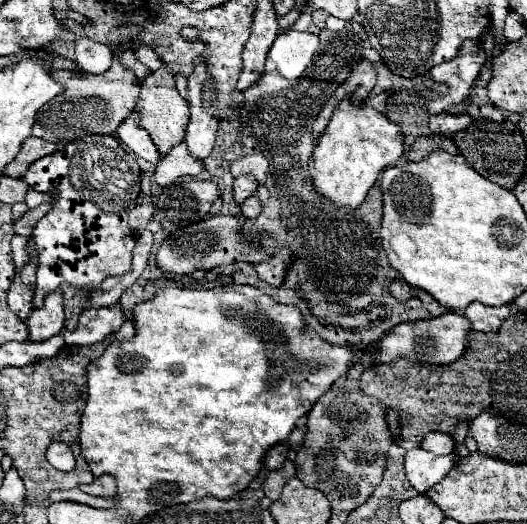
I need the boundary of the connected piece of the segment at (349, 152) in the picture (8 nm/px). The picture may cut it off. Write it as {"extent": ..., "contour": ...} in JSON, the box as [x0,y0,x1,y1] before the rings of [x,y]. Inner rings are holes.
{"extent":[308,99,404,209],"contour":[[[344,99],[318,139],[318,145],[308,161],[308,173],[314,183],[314,191],[322,199],[338,207],[356,209],[364,201],[368,189],[376,183],[380,171],[384,171],[390,163],[396,163],[402,153],[404,137],[400,127],[390,123],[384,113],[366,105],[352,105]]]}

